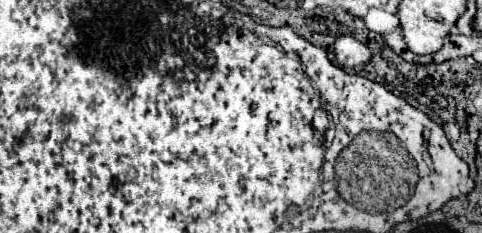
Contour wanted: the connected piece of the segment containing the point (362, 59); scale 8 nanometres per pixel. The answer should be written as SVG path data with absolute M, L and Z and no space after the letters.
M350 35L338 37L336 43L334 43L334 51L336 51L338 63L344 65L344 67L364 67L372 59L370 47L356 41Z

